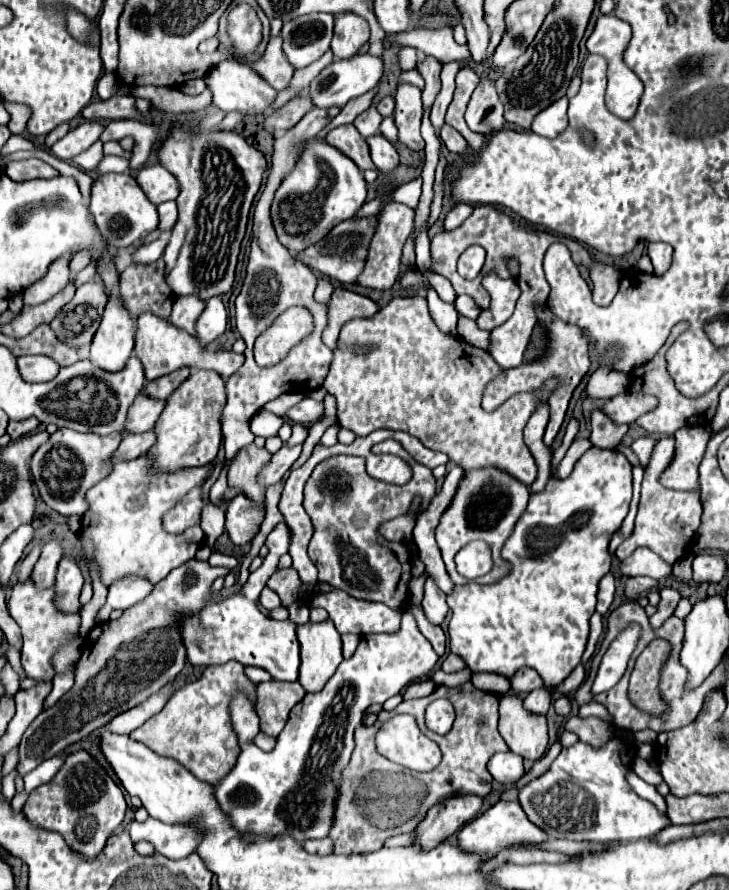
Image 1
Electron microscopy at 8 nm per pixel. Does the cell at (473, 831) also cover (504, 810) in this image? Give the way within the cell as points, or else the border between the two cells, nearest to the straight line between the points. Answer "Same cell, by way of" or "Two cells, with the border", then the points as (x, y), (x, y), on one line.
Same cell, by way of (488, 822)

